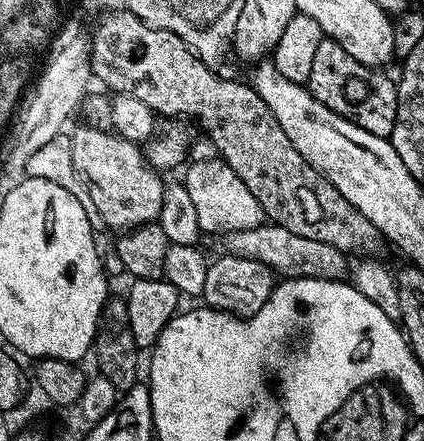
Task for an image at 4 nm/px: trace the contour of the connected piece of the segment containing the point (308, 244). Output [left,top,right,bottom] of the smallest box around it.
[224,222,349,280]

